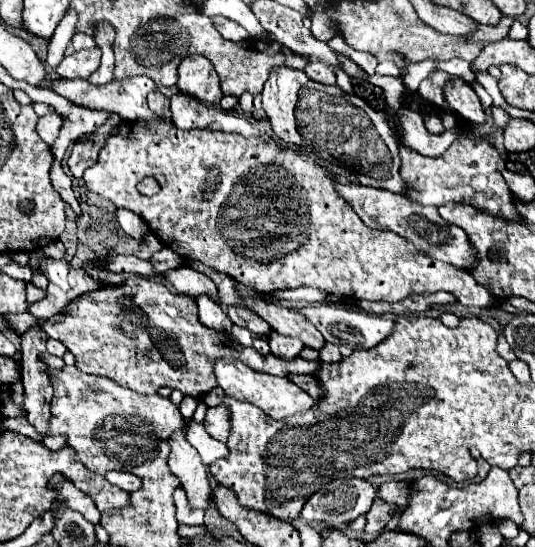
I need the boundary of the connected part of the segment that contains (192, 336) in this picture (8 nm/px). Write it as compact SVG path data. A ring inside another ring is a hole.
M139 275L129 277L125 283L121 283L117 287L103 287L93 293L85 293L77 301L69 303L65 313L61 313L59 317L55 315L49 321L43 321L41 327L45 329L45 333L49 337L59 339L75 355L75 367L81 369L83 373L109 377L111 381L119 381L119 385L127 385L127 389L135 389L137 393L145 393L145 395L155 393L159 387L167 385L171 389L181 391L183 395L201 399L213 387L217 387L215 373L213 373L213 361L215 361L215 357L221 357L221 355L231 355L231 357L243 359L243 361L247 361L247 365L251 369L267 371L273 375L289 375L289 373L313 375L317 371L317 363L319 363L319 361L305 361L301 357L295 357L295 361L279 361L277 357L273 357L273 353L269 353L267 357L259 355L255 347L233 345L235 349L231 349L225 345L225 343L233 343L233 341L229 341L227 335L221 335L221 333L201 325L201 321L197 319L197 305L191 297L175 295L165 285L145 279L145 277L139 277ZM127 331L137 333L137 337L135 339L127 337L125 335Z

